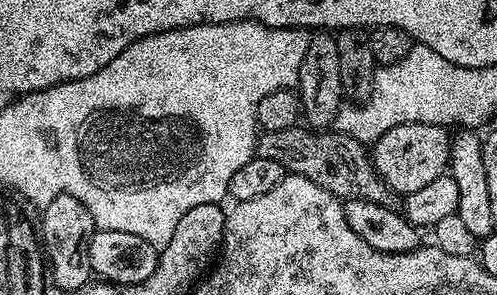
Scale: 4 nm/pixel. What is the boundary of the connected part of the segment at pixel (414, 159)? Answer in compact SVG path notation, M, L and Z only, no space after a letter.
M407 122L389 126L383 133L384 135L370 146L372 167L397 196L418 192L418 188L430 184L430 180L438 180L438 176L442 176L449 169L452 139L445 127Z

